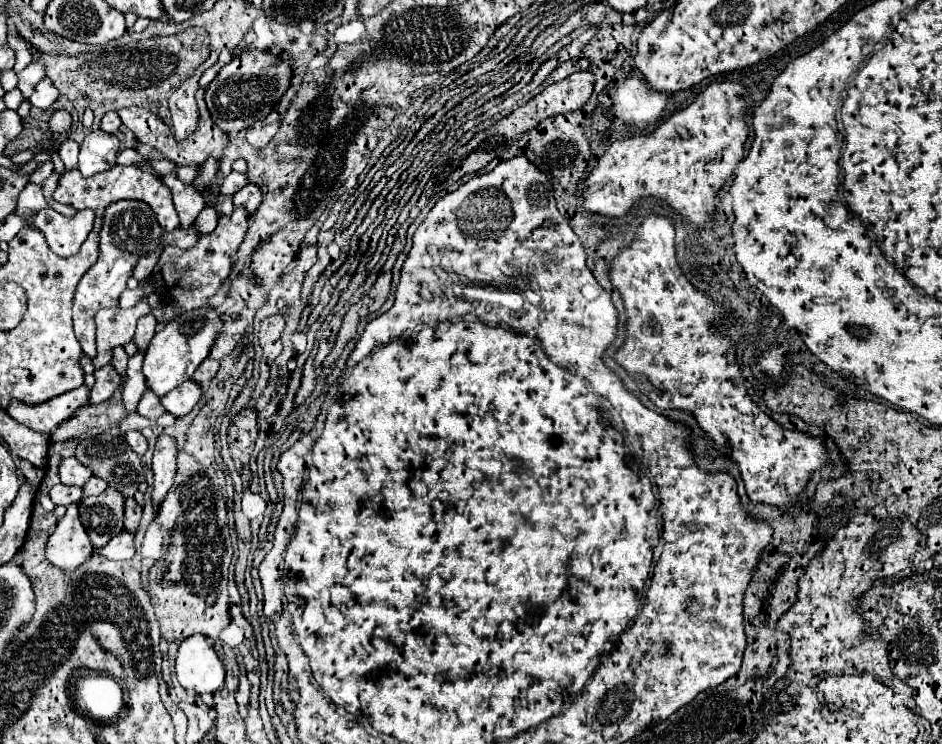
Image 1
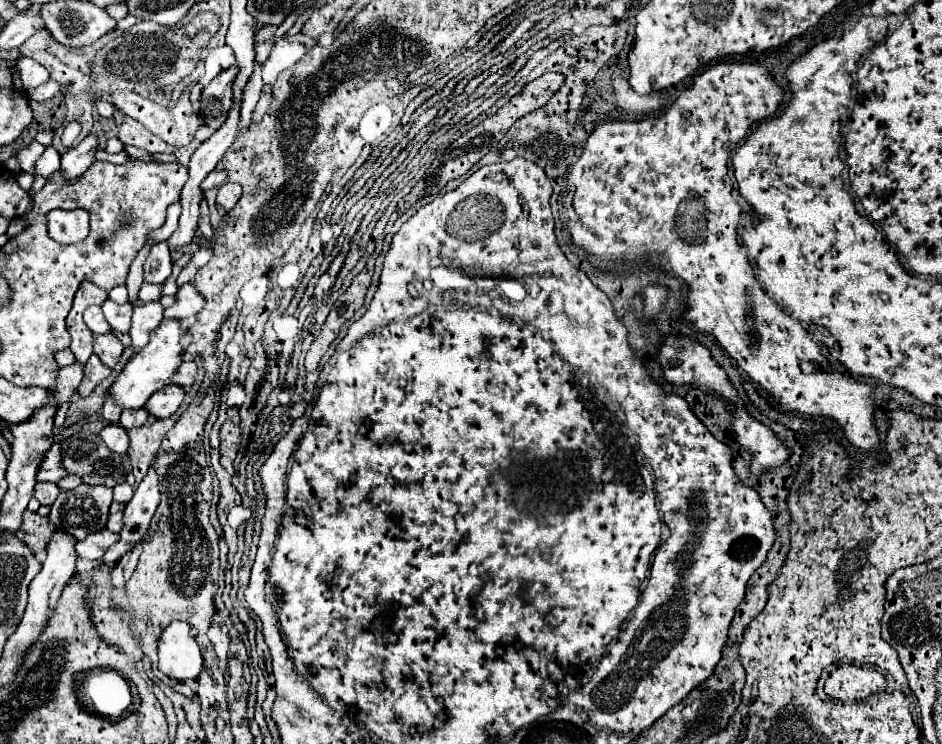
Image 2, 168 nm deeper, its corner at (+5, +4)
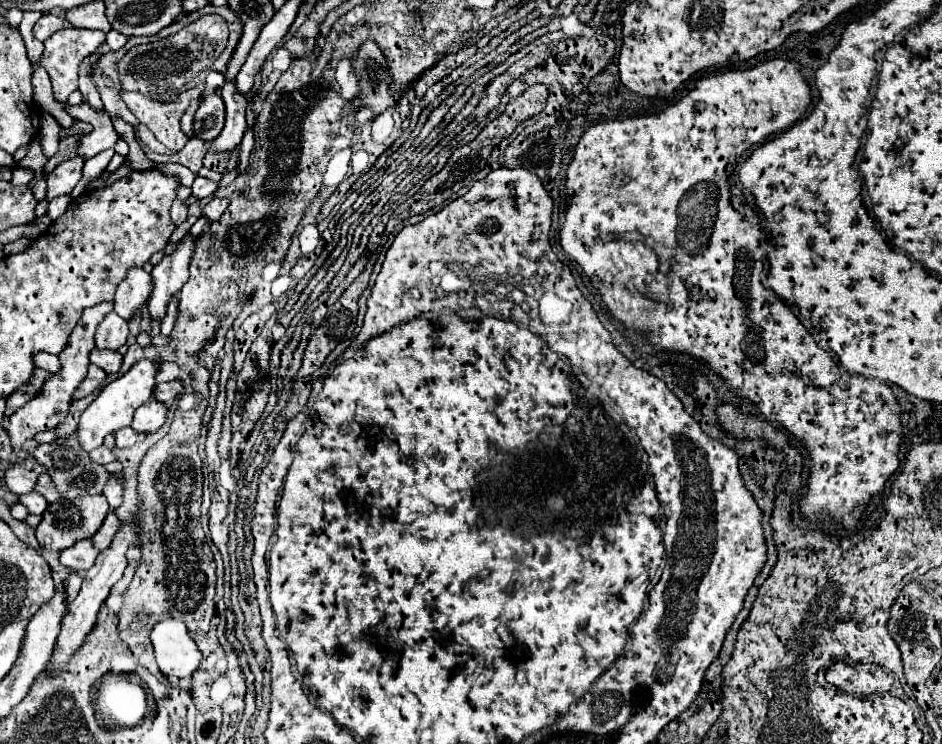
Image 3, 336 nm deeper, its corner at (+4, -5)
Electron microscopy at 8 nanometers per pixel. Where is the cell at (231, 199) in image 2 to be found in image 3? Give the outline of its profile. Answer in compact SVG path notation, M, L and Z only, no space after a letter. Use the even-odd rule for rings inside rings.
M212 198L212 200L202 208L202 216L208 218L210 222L214 222L214 220L218 220L218 218L224 214L226 206L228 206L228 200L226 200L226 198Z

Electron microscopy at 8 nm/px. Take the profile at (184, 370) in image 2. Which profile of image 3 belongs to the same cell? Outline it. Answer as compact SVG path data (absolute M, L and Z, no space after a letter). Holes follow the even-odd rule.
M178 380L154 386L154 398L162 404L172 404L174 398L178 398L180 394L182 394L182 384Z

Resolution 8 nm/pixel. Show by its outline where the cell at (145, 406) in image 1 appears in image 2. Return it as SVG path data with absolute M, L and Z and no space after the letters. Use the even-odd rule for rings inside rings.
M145 407L141 409L125 409L121 413L121 427L123 429L131 429L131 427L141 427L147 421L149 413Z

